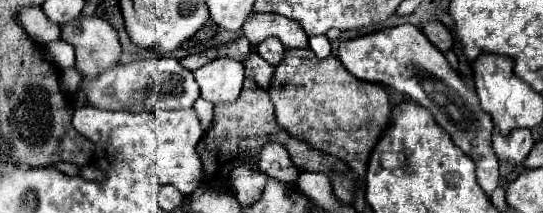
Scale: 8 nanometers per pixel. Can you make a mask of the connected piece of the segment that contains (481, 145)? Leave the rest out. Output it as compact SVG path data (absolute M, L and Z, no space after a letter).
M403 23L343 41L339 45L337 57L357 79L393 87L429 109L435 121L451 135L453 143L475 161L477 183L481 189L487 195L493 193L493 189L499 185L499 161L491 147L493 119L479 107L477 93L467 87L457 71L451 69L445 55L423 35L421 29L411 23Z

